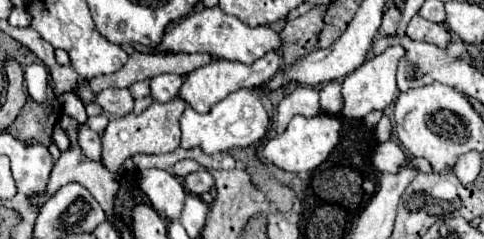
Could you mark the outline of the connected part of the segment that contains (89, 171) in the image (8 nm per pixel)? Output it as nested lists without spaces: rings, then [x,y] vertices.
[[[69,147],[67,151],[61,153],[57,163],[53,165],[49,183],[47,183],[47,193],[43,197],[37,197],[35,203],[43,205],[55,191],[59,191],[67,183],[81,183],[85,189],[91,191],[91,195],[99,201],[107,217],[113,221],[113,199],[119,189],[119,175],[111,173],[101,165],[101,161],[89,161],[83,153],[81,147]]]

